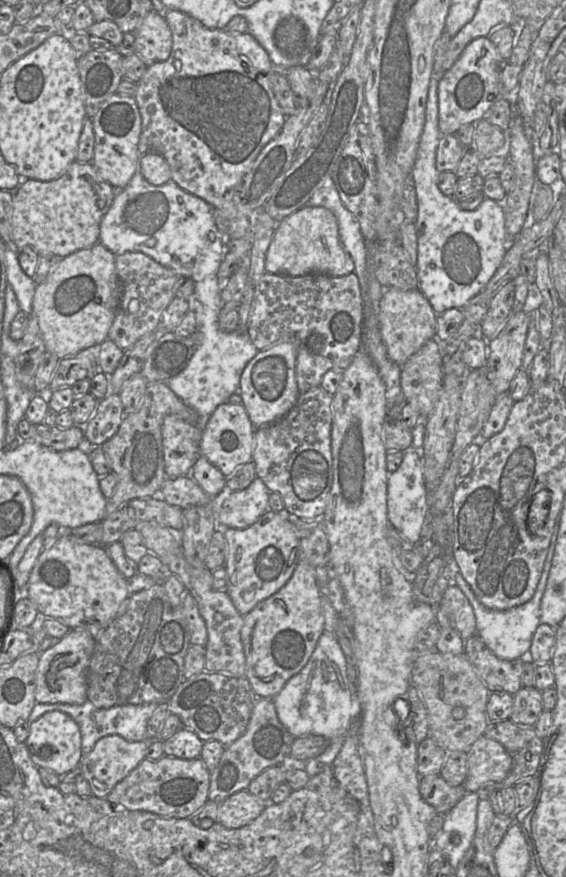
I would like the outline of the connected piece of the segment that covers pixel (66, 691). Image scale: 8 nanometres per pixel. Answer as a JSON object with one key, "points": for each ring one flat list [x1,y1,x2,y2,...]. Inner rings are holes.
{"points":[[72,629,41,653,36,670,36,702,79,705,87,701,88,666,94,644,95,638,88,630]]}

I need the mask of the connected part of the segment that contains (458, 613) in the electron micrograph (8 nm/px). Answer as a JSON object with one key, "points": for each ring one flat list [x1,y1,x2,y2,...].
{"points":[[450,584,445,590,440,606,447,608,454,618,454,629,463,640,477,635,476,617,472,605,461,589]]}

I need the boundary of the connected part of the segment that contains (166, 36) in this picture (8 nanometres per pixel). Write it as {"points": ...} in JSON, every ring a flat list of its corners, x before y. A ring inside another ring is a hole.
{"points":[[151,10,132,32,135,37,134,50,149,66,168,59,172,51,172,33,163,16]]}

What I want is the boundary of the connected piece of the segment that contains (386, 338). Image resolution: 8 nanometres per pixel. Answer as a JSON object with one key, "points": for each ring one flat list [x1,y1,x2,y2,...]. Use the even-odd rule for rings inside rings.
{"points":[[384,289,379,302,379,330,388,358,402,366,428,340,435,338,437,314,419,289]]}

